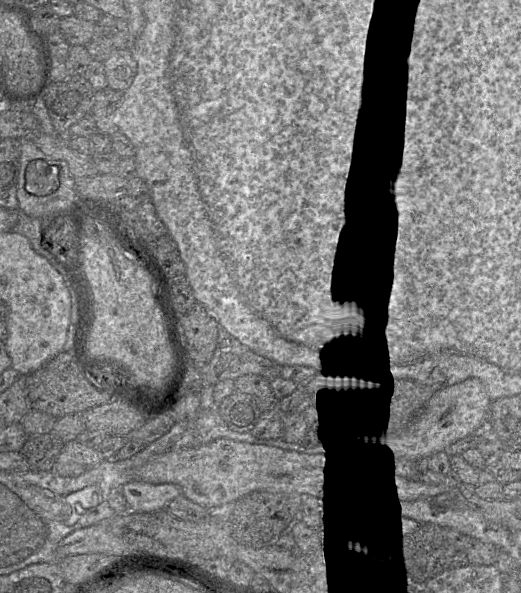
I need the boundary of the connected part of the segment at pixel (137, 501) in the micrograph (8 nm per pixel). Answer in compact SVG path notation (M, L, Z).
M132 480L122 486L122 493L130 511L153 513L165 510L167 505L182 495L181 488L172 483L153 484Z

